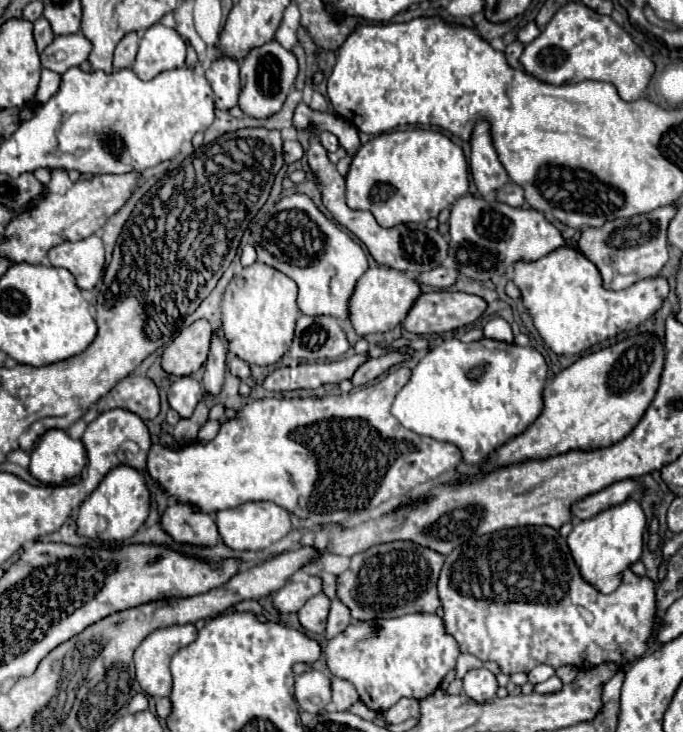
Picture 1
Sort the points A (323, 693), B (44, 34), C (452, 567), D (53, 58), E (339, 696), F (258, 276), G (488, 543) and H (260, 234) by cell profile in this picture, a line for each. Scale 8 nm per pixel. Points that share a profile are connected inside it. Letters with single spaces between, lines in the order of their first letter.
A
B
C G
D
E
F
H

